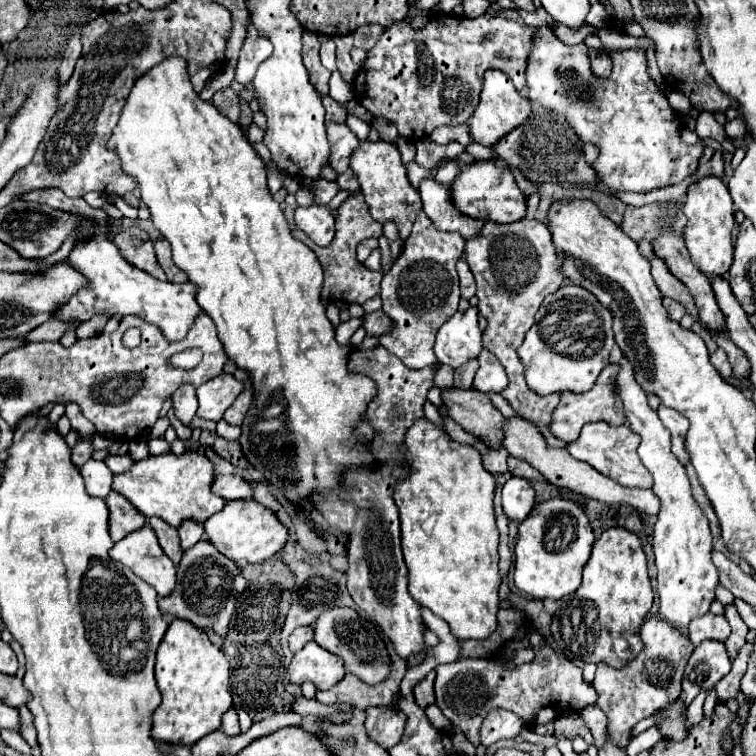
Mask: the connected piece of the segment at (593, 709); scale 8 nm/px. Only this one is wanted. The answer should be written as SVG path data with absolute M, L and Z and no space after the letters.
M587 706L585 710L581 710L581 718L593 734L593 746L601 750L607 740L607 716L597 706Z

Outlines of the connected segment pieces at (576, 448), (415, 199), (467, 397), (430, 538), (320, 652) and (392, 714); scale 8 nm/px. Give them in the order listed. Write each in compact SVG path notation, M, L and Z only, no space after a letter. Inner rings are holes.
M591 422L583 426L581 436L569 444L569 454L577 460L587 462L601 474L607 474L615 482L629 486L629 488L651 488L653 478L647 472L647 468L641 464L637 456L637 446L639 446L639 436L629 430L629 426L609 426L607 422Z
M383 140L361 142L359 150L355 150L351 156L351 168L359 178L361 194L365 196L365 200L369 204L371 216L375 220L379 220L381 224L395 222L401 238L405 240L411 234L411 226L413 226L417 214L421 212L421 202L419 202L419 192L407 180L407 170L401 162L401 154L399 154L397 146L383 142Z
M447 390L443 402L449 408L449 416L475 438L489 444L489 448L501 448L505 418L491 404L487 394L477 390Z
M421 418L409 428L405 446L413 456L411 474L405 482L395 488L395 504L401 514L401 534L403 534L403 556L409 568L409 592L435 616L449 624L449 630L459 640L483 640L497 630L499 612L499 530L493 512L493 488L495 478L483 468L481 454L465 444L451 440L439 426ZM435 517L432 533L425 534L421 524Z
M307 642L291 660L285 682L303 684L311 682L317 690L329 690L345 676L343 660L335 654L319 648L315 642Z
M395 706L367 708L367 720L365 720L367 734L371 736L373 742L383 746L385 750L393 748L401 740L405 722L407 722L405 714Z

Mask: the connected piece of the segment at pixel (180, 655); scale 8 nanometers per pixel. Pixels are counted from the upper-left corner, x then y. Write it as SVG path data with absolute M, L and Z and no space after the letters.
M173 620L157 650L155 678L163 696L153 712L151 738L173 746L193 746L205 734L221 726L221 716L231 708L229 662L223 652L211 644L207 634L187 620Z

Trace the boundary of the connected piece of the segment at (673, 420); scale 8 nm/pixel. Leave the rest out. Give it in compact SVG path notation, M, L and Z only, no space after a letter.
M663 404L659 406L657 414L659 414L663 426L671 432L673 454L677 456L677 460L679 460L681 464L689 462L689 456L687 456L687 452L685 452L685 434L687 434L687 428L689 428L689 426L687 426L687 418L681 416L677 410L671 410L671 408L663 406Z

